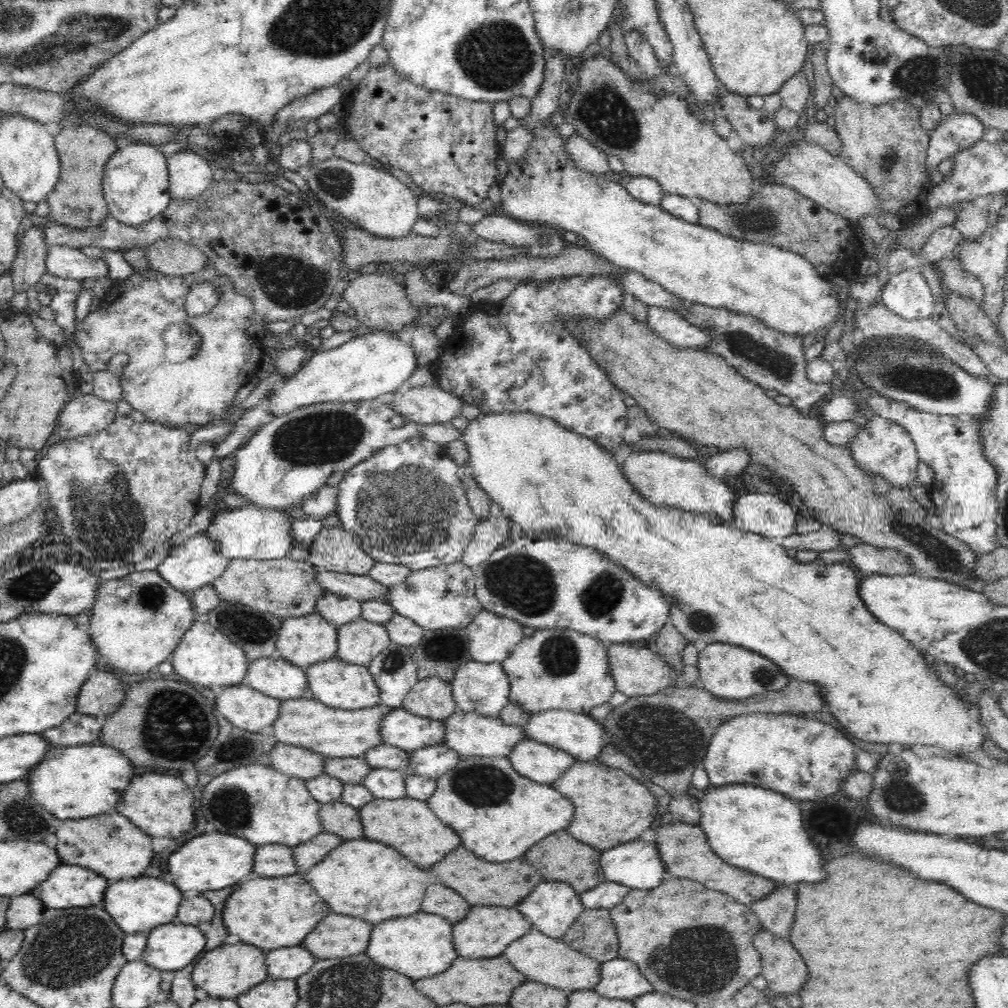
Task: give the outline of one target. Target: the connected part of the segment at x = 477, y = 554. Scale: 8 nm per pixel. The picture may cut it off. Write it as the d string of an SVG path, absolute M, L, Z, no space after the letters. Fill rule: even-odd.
M504 514L489 515L486 519L480 520L461 561L470 567L486 562L510 538L510 521L512 520Z

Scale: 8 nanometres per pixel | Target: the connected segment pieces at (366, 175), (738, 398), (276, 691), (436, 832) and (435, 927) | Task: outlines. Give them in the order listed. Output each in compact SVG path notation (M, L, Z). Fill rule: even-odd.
M332 153L326 158L314 159L311 167L306 169L299 181L321 204L375 236L391 237L392 239L402 237L411 232L416 219L420 218L417 211L416 195L413 191L396 179L392 173L370 164L351 162Z
M616 306L614 310L610 310L610 314L603 315L602 318L594 314L556 315L551 324L570 333L570 337L574 337L574 341L578 341L582 349L586 349L586 354L598 365L606 380L626 396L632 396L636 404L646 409L654 428L666 428L673 435L699 447L716 446L721 451L746 448L754 455L754 463L765 465L780 480L796 487L799 504L808 511L808 515L827 528L857 536L864 543L878 548L901 550L911 556L913 565L922 575L978 591L984 589L984 583L970 579L975 552L959 538L929 527L926 523L926 510L908 488L894 485L878 471L866 471L854 459L854 452L850 451L848 445L834 444L826 438L827 422L824 419L801 412L792 404L778 404L766 394L764 386L744 375L729 358L718 354L714 347L678 346L650 326L647 319L638 318L624 306Z
M278 654L252 661L244 684L282 701L310 695L306 670Z
M407 794L402 798L392 800L375 798L366 806L360 807L359 811L366 839L392 846L424 868L432 866L440 858L446 858L446 854L450 854L458 846L462 846L462 838L458 836L458 832L454 828L446 826L438 818L428 801L418 800Z
M420 911L416 914L398 917L390 922L382 922L374 927L374 938L370 942L370 950L367 956L398 973L406 975L408 978L418 979L433 977L440 973L445 973L454 966L452 962L458 960L458 952L454 948L454 926L443 916L438 914L428 914Z

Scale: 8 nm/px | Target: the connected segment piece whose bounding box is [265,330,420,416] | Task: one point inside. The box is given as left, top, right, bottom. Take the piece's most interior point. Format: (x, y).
(377, 363)

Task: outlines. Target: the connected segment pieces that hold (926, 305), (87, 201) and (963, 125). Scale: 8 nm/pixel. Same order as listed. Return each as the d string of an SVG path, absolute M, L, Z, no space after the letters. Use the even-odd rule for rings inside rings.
M917 269L890 277L879 301L906 320L931 318L934 314L934 294Z
M65 124L55 136L55 145L61 160L61 177L49 194L50 216L70 229L98 228L110 216L103 191L105 168L117 151L114 139L106 130L86 124Z
M955 112L944 117L942 126L929 140L927 163L938 166L944 158L951 158L963 150L970 150L983 140L985 126L976 118Z

